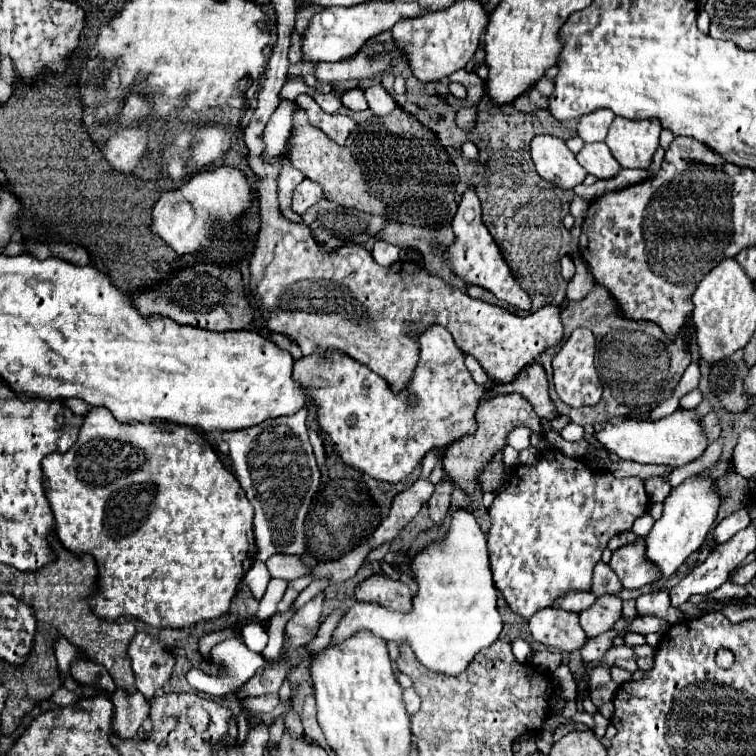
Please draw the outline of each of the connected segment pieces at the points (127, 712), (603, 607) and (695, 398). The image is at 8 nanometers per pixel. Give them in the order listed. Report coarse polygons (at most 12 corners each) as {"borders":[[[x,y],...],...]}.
{"borders":[[[121,688],[113,702],[113,733],[133,739],[149,715],[139,691]],[[601,595],[579,613],[587,639],[613,629],[621,619],[621,599]],[[694,389],[680,399],[682,408],[695,408],[701,403],[701,392]]]}

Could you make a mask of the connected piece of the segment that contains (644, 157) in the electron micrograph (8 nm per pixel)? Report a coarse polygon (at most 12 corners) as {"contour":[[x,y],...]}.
{"contour":[[615,117],[605,143],[621,167],[647,169],[659,147],[653,119]]}

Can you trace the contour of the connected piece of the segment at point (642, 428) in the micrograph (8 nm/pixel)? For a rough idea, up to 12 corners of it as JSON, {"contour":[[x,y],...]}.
{"contour":[[695,409],[605,423],[621,459],[683,467],[709,441]]}

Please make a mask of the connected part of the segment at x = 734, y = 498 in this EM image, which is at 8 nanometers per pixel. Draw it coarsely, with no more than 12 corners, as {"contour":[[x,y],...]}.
{"contour":[[735,473],[717,479],[721,505],[715,525],[745,507],[747,479]]}

